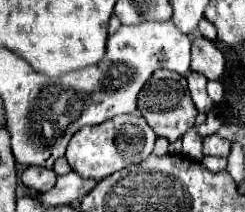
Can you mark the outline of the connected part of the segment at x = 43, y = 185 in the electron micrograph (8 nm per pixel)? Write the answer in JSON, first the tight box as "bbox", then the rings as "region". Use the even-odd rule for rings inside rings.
{"bbox":[22,167,56,193],"region":[[[26,167],[22,173],[22,183],[32,191],[44,193],[56,185],[56,173],[46,167]]]}

